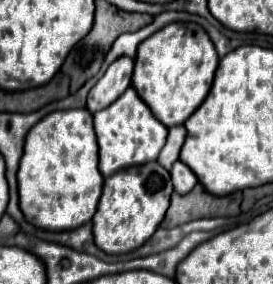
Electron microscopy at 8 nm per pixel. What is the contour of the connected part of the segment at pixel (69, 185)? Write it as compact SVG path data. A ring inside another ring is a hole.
M56 110L28 132L18 170L20 210L24 218L46 230L74 230L92 220L102 194L104 176L98 170L98 142L90 110Z

